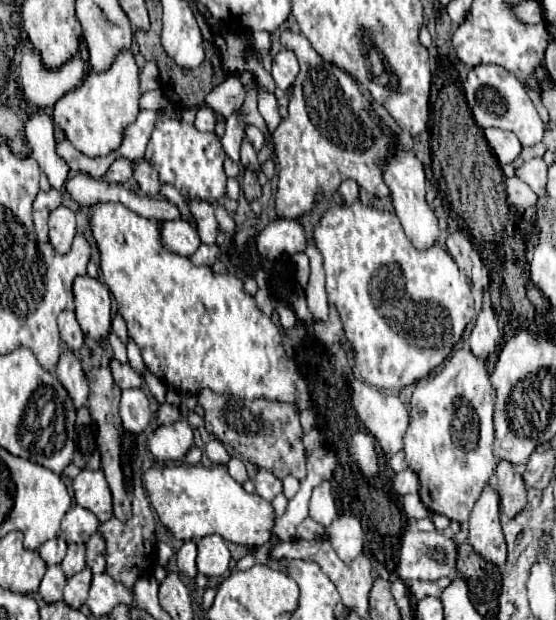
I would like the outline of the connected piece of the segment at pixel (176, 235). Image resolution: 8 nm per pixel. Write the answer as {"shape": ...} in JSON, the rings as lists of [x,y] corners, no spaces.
{"shape":[[[174,219],[174,221],[162,221],[160,227],[160,241],[162,245],[178,255],[192,257],[194,251],[200,247],[200,235],[196,229],[190,227],[188,221],[184,219]]]}

